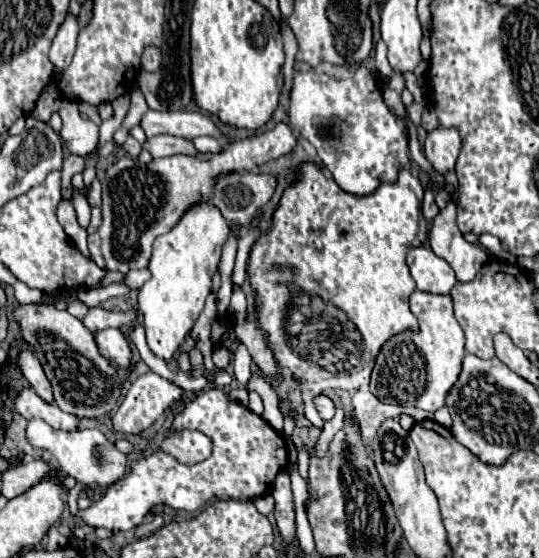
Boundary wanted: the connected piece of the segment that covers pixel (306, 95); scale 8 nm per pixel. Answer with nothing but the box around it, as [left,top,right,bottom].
[288,66,410,196]

